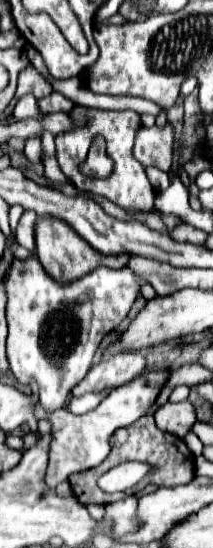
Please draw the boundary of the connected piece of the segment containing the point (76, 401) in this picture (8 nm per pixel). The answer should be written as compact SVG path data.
M109 392L105 394L83 394L83 396L71 396L71 400L67 402L67 410L75 412L75 414L85 414L85 412L91 412L93 408L99 406L99 402L107 396Z

